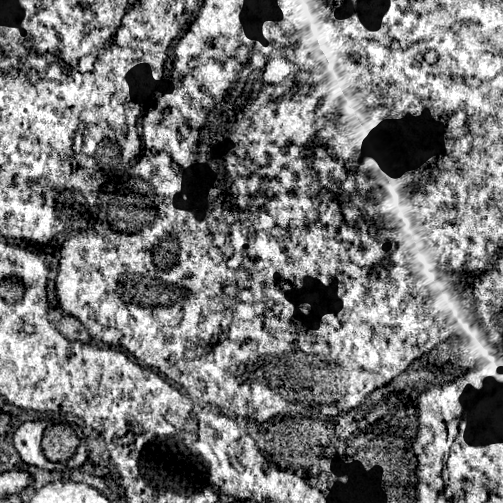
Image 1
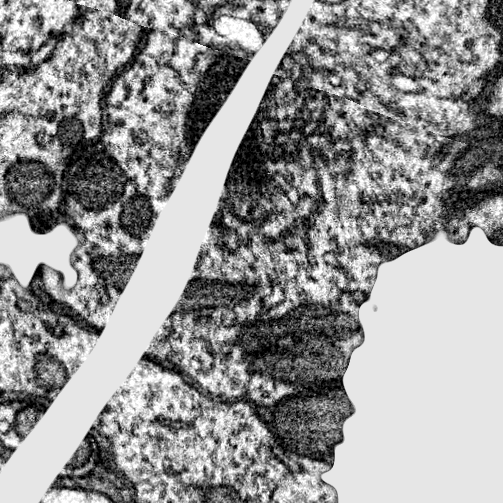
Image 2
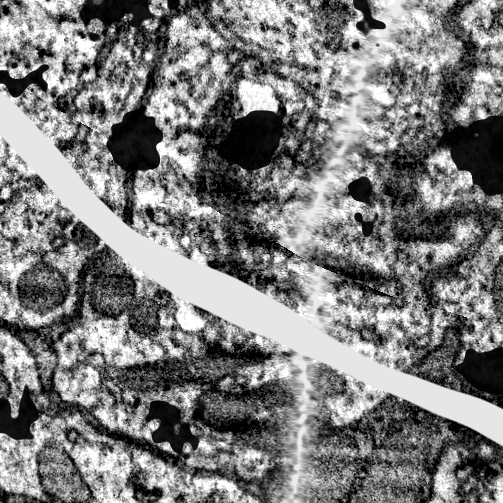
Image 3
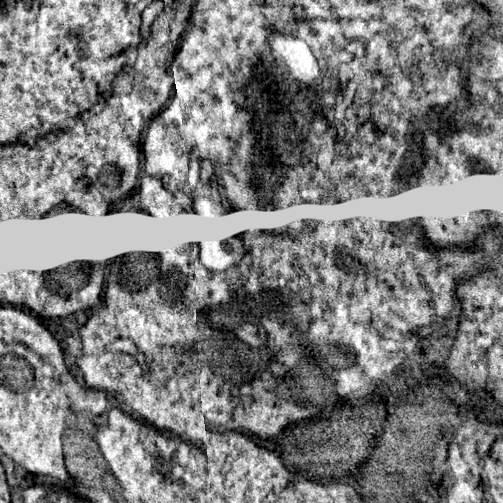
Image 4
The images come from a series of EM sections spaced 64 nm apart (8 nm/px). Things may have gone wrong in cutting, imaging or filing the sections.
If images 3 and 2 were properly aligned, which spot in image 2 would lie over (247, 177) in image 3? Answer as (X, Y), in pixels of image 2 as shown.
(281, 130)

